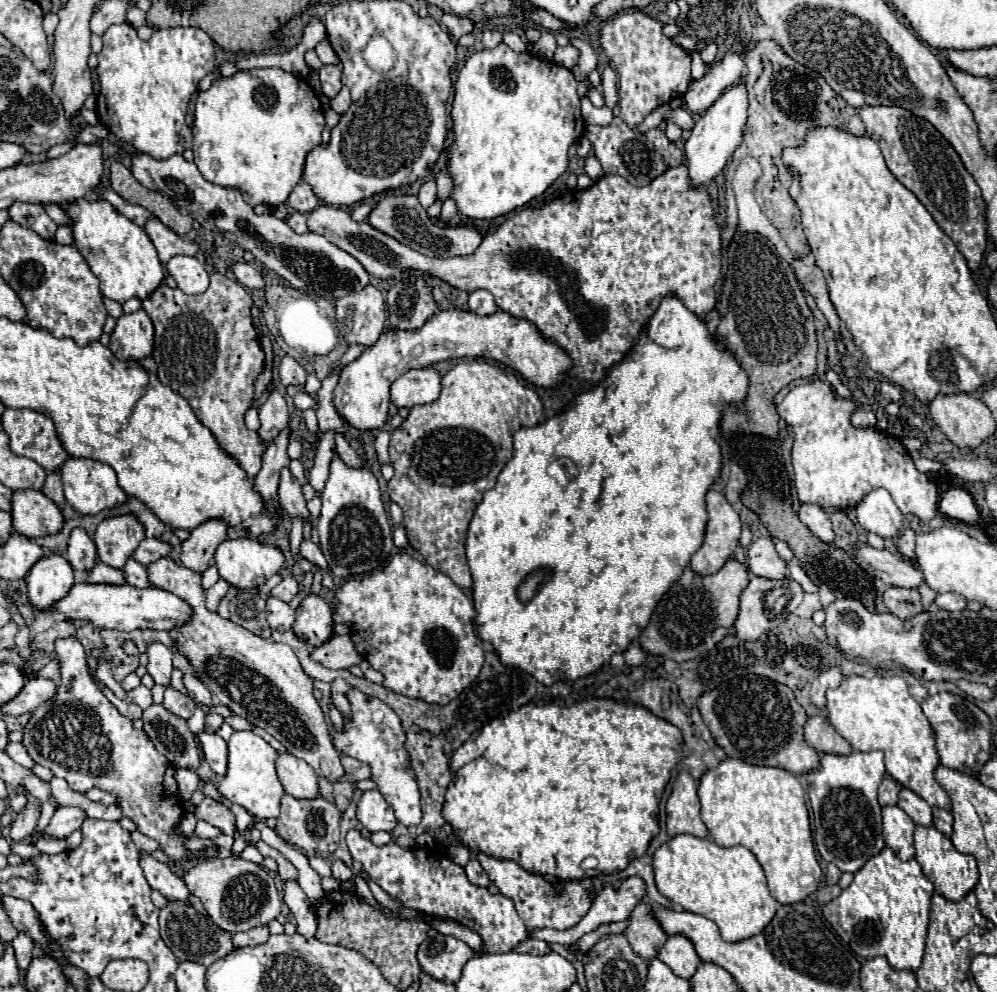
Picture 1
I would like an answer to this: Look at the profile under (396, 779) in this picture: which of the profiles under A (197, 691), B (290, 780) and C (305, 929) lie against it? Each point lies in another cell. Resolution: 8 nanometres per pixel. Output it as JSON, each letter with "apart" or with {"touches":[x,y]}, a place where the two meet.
{"A":"apart","B":"apart","C":"apart"}

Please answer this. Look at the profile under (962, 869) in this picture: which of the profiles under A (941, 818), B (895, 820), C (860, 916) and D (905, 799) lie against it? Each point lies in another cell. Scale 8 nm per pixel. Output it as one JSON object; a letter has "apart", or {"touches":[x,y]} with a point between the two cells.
{"A":{"touches":[941,832]},"B":{"touches":[913,842]},"C":{"touches":[925,875]},"D":{"touches":[924,826]}}

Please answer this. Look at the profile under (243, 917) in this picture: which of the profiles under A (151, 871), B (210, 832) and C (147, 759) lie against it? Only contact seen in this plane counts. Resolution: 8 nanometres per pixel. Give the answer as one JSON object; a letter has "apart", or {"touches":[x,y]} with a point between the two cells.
{"A":{"touches":[186,885]},"B":"apart","C":{"touches":[192,867]}}

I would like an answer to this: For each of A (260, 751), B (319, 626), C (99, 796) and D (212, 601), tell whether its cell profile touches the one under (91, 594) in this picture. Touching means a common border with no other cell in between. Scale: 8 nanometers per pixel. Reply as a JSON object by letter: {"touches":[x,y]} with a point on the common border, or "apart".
{"A":"apart","B":"apart","C":"apart","D":"apart"}

